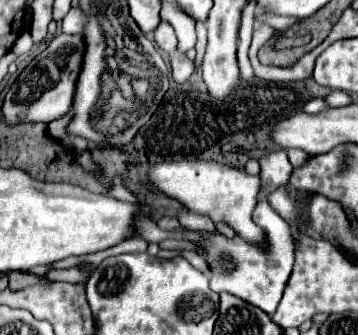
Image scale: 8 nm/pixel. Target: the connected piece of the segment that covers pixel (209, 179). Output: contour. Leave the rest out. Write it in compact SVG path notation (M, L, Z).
M177 159L151 165L147 171L147 179L157 191L165 193L171 199L177 199L185 209L207 215L213 223L227 223L241 239L251 245L267 245L265 231L251 219L261 191L257 175L247 175L237 167L223 165L211 159Z

